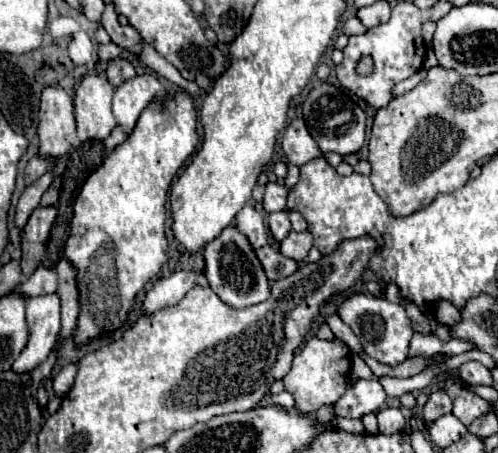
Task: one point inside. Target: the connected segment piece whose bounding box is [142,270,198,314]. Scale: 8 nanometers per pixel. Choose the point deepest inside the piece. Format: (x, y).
(168, 291)

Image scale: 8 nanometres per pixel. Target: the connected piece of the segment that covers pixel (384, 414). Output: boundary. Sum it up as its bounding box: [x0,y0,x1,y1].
[376,408,406,434]

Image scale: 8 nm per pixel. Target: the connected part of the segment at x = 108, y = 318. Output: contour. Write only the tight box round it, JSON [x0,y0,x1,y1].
[64,92,196,348]

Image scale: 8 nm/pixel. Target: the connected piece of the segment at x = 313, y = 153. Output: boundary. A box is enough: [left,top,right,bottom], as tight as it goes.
[282,120,322,166]

